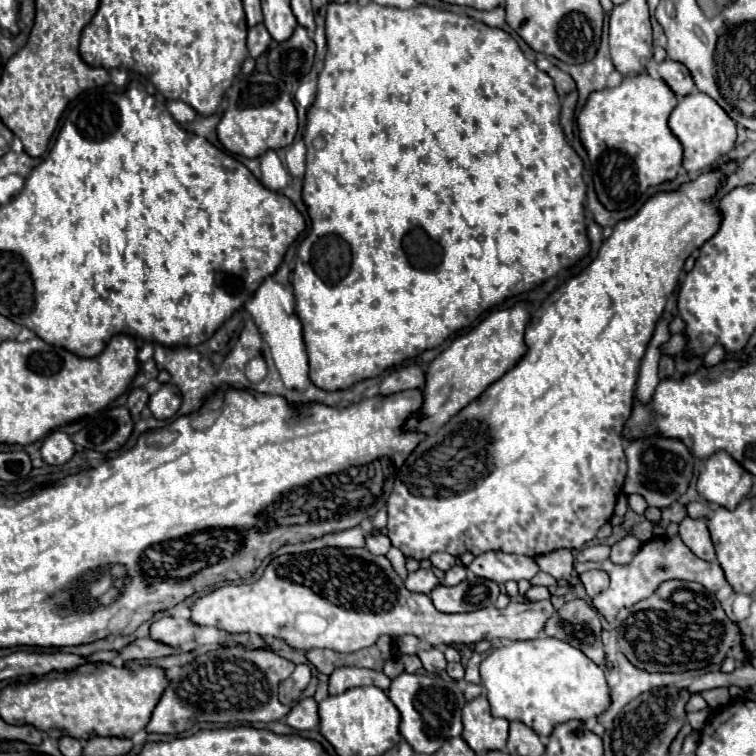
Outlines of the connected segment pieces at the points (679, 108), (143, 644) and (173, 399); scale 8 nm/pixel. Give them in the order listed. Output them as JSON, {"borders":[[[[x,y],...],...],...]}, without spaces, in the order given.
{"borders":[[[[700,91],[678,99],[678,105],[670,113],[668,127],[684,147],[682,167],[688,173],[700,173],[710,169],[718,159],[726,157],[736,145],[736,123],[726,115],[726,111],[712,97]]],[[[138,639],[134,643],[130,643],[128,647],[120,649],[120,657],[122,659],[156,659],[156,657],[166,657],[166,655],[178,655],[182,653],[180,647],[170,647],[164,645],[162,641],[154,641],[154,639]]],[[[170,383],[162,385],[154,395],[150,395],[150,401],[148,401],[148,407],[156,419],[174,417],[174,413],[180,409],[180,405],[182,405],[182,395]]]]}

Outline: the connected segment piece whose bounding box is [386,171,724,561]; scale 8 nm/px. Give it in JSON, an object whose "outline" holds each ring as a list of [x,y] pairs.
{"outline":[[[720,171],[700,173],[690,183],[682,185],[676,193],[656,193],[650,197],[640,213],[632,219],[620,221],[610,239],[600,247],[598,257],[576,277],[572,277],[566,285],[558,287],[536,311],[530,319],[524,341],[526,341],[526,353],[524,357],[498,381],[494,381],[480,397],[470,401],[458,415],[454,415],[444,427],[440,427],[436,433],[426,435],[416,449],[410,453],[406,463],[396,475],[392,495],[388,499],[388,539],[394,547],[398,547],[406,557],[414,557],[418,561],[428,559],[436,551],[446,551],[454,557],[462,555],[464,551],[470,551],[472,555],[480,555],[486,551],[502,551],[502,553],[514,553],[514,555],[528,555],[538,557],[556,549],[582,549],[584,543],[592,541],[596,537],[596,531],[610,521],[614,513],[614,505],[618,499],[618,493],[622,491],[628,461],[624,453],[624,435],[622,429],[628,423],[634,407],[634,391],[636,391],[636,373],[640,367],[640,361],[646,353],[646,347],[652,339],[652,333],[656,329],[656,323],[660,321],[668,297],[674,293],[678,275],[684,267],[686,257],[698,249],[708,237],[712,237],[720,225],[720,215],[716,209],[716,189],[722,181]]]}

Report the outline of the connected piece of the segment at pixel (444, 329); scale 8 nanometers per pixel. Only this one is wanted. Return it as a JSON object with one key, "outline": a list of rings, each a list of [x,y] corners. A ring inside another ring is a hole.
{"outline":[[[334,1],[334,3],[328,5],[328,13],[326,13],[326,39],[328,39],[328,53],[326,53],[324,69],[318,75],[318,93],[316,93],[314,105],[308,109],[308,123],[306,123],[306,133],[304,133],[304,143],[306,143],[308,155],[306,155],[306,175],[304,175],[302,199],[308,205],[308,215],[310,215],[310,221],[312,221],[312,233],[298,247],[296,267],[294,267],[294,273],[292,273],[292,287],[294,287],[294,297],[296,297],[296,313],[298,313],[298,317],[304,325],[304,343],[306,343],[306,351],[308,351],[308,359],[310,359],[310,379],[316,387],[320,387],[324,391],[338,391],[338,389],[352,389],[362,379],[378,377],[376,373],[384,373],[386,369],[390,369],[394,365],[400,365],[408,359],[418,357],[422,351],[428,351],[428,349],[442,345],[450,335],[454,335],[462,329],[470,329],[490,309],[502,305],[504,301],[508,301],[508,299],[512,299],[520,293],[526,293],[526,291],[542,285],[544,281],[558,275],[560,269],[576,265],[580,259],[588,255],[590,247],[588,247],[588,237],[586,237],[585,217],[582,215],[584,213],[582,199],[586,195],[586,185],[582,181],[584,165],[582,165],[582,159],[574,153],[574,149],[566,143],[564,131],[560,127],[560,107],[558,107],[558,95],[556,95],[554,83],[544,71],[540,71],[534,63],[530,63],[524,57],[518,43],[508,33],[504,33],[502,29],[488,27],[480,21],[472,21],[468,17],[458,17],[454,13],[448,13],[448,11],[436,13],[436,9],[426,7],[426,5],[418,5],[418,7],[402,11],[402,9],[396,9],[396,7],[380,7],[374,1],[370,1],[366,5],[336,3]]]}

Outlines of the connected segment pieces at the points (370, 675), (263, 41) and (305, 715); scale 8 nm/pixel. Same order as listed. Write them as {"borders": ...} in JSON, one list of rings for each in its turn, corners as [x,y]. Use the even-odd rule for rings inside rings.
{"borders":[[[[340,667],[330,675],[330,695],[340,695],[348,689],[354,687],[362,687],[362,685],[376,685],[382,691],[388,691],[390,687],[390,679],[380,673],[380,671],[372,671],[372,669],[360,669],[360,667]]],[[[262,23],[248,29],[248,53],[250,53],[250,57],[254,57],[254,59],[260,57],[268,49],[270,41],[272,41],[272,37]]],[[[312,697],[300,699],[292,711],[284,717],[284,723],[290,725],[292,729],[304,731],[304,729],[314,729],[318,727],[318,717],[316,717],[316,701]]]]}

